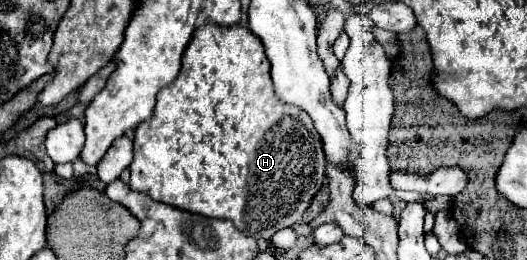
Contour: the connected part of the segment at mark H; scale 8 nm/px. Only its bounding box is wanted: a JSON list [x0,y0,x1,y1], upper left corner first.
[129,25,325,241]

